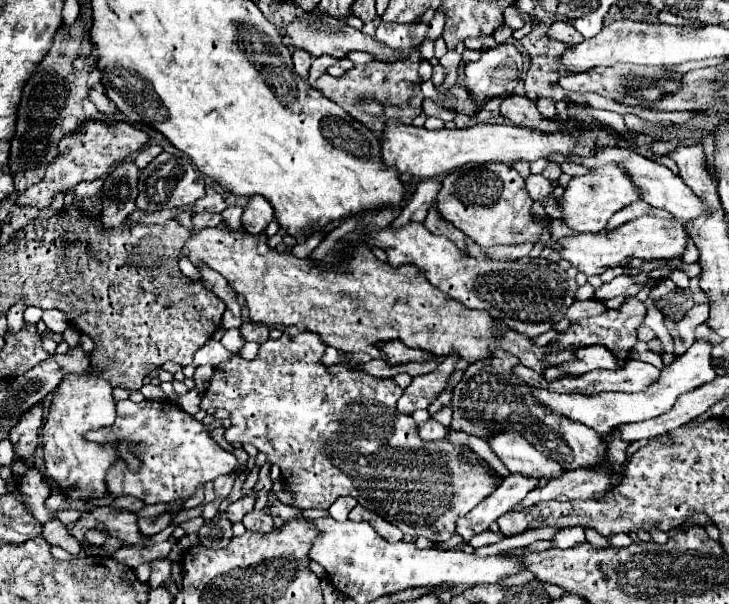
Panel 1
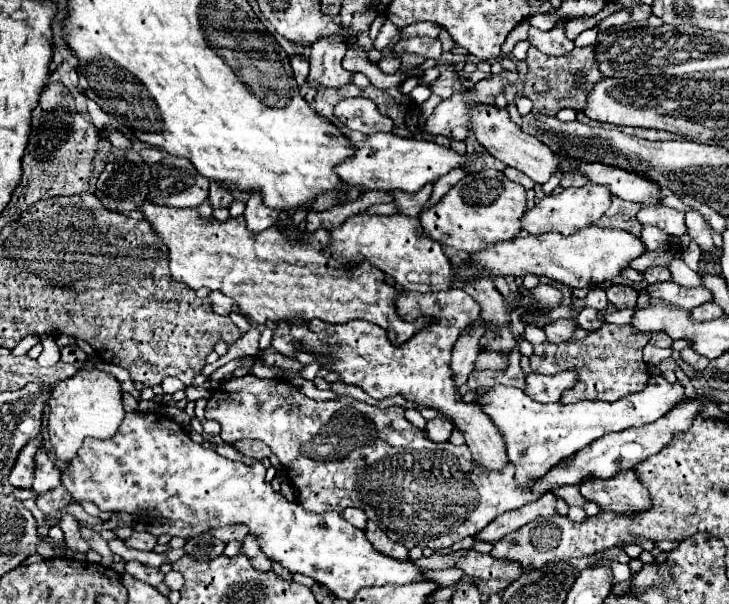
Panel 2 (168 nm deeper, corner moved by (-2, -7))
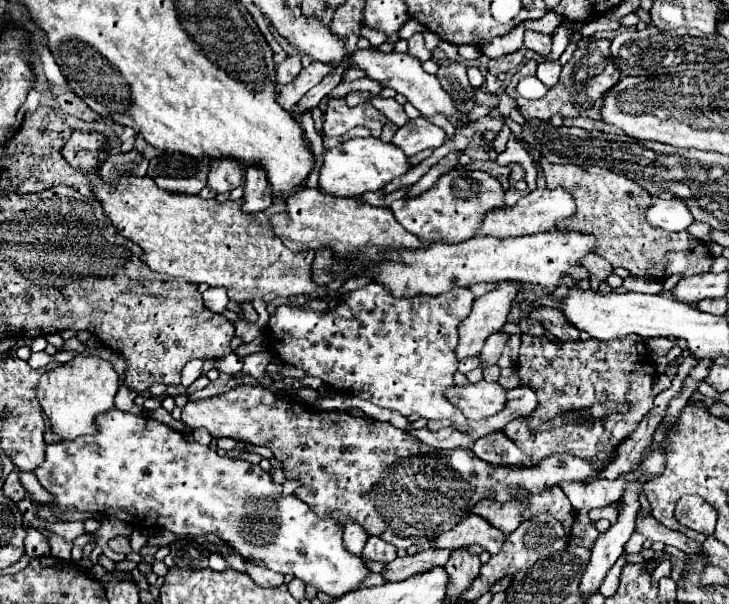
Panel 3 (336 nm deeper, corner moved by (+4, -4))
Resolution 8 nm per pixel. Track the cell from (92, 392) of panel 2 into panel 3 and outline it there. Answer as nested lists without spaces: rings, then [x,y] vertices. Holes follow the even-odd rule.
[[[78,353],[72,361],[46,371],[38,383],[38,401],[52,425],[52,433],[60,441],[72,441],[80,435],[98,433],[96,417],[114,407],[114,397],[120,387],[118,373],[112,369],[112,363]]]

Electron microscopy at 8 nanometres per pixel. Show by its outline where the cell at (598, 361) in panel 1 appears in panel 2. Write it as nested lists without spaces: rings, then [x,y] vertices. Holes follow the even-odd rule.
[[[566,370],[566,372],[554,374],[554,376],[528,374],[524,392],[540,404],[550,404],[550,402],[558,402],[562,392],[568,390],[572,384],[576,384],[576,372],[574,370]]]

